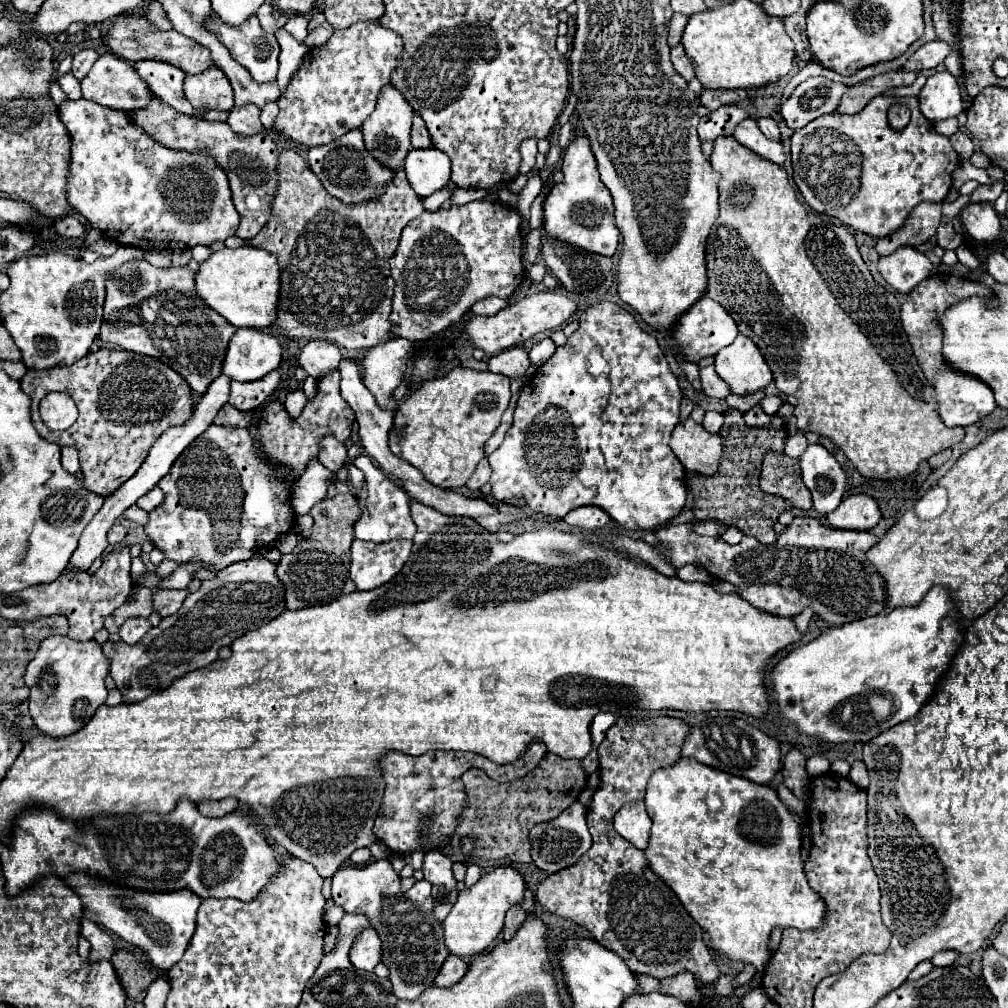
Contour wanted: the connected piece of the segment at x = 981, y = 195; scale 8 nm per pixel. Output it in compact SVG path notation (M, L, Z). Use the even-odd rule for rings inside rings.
M997 180L997 182L993 182L993 184L989 184L989 186L979 186L971 196L969 196L969 204L975 204L975 202L989 202L989 204L993 204L997 198L999 198L999 194L1003 192L1003 182L1001 180Z

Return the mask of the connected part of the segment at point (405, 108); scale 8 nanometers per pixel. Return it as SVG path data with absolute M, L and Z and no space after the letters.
M391 84L383 86L377 98L377 106L371 112L371 116L361 124L361 134L365 140L365 148L367 152L371 152L371 156L375 156L375 160L379 160L379 164L383 164L385 168L397 170L407 152L411 150L409 144L409 132L411 132L411 120L413 120L413 108L409 106L409 102L401 96L399 90L395 90Z

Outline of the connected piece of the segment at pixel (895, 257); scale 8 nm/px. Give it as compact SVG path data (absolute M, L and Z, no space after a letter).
M899 248L897 252L883 256L879 260L881 276L897 290L911 292L921 280L929 278L933 272L933 264L925 254L915 248Z

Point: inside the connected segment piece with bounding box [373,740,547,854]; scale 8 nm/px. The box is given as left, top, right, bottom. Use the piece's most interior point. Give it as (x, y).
(424, 796)

